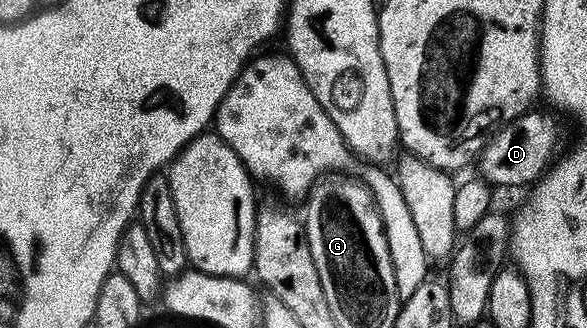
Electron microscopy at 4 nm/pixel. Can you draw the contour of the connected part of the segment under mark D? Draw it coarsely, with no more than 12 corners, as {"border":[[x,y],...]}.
{"border":[[528,111],[482,146],[492,186],[531,187],[551,168],[559,125]]}

